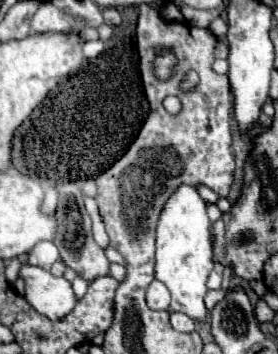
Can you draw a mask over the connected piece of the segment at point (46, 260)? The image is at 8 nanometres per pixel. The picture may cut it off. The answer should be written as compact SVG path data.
M41 241L37 243L29 255L27 255L27 261L31 265L37 265L37 267L43 267L43 269L51 269L51 265L59 259L59 251L57 247L51 243L51 241Z

